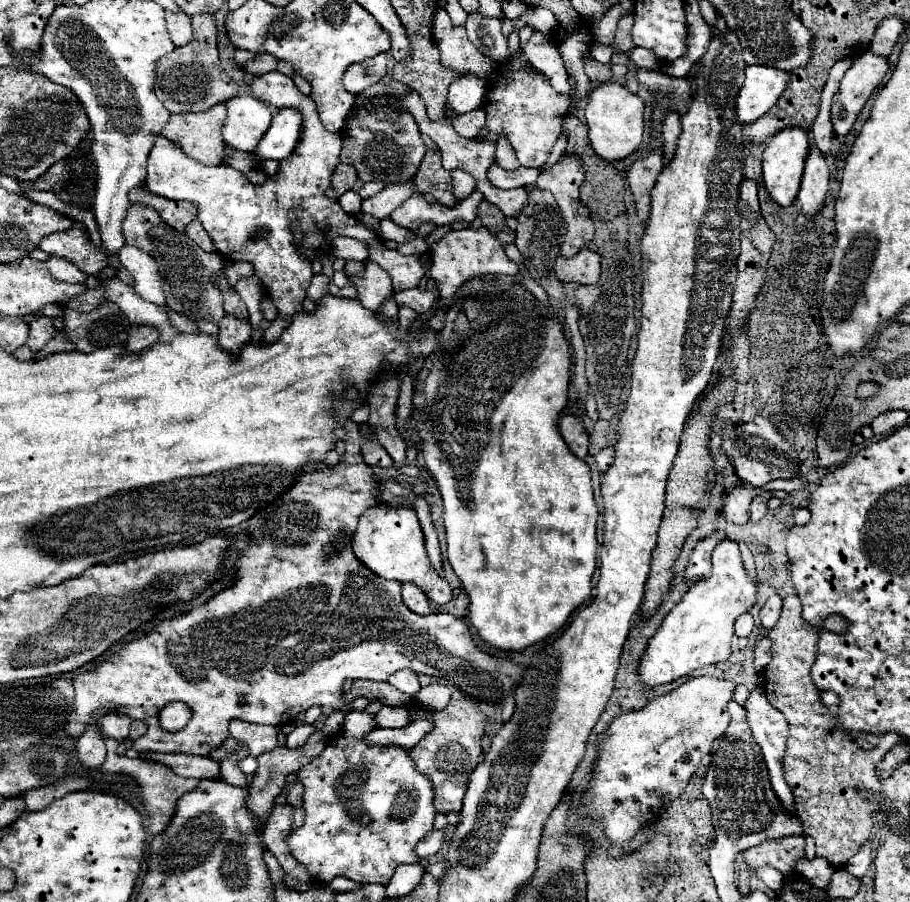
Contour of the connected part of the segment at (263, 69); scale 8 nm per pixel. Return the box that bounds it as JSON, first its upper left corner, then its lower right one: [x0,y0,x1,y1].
[245,53,277,77]

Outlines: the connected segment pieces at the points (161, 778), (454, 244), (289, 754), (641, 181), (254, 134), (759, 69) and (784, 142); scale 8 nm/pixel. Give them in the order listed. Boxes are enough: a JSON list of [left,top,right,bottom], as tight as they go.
[[100,750,199,835],[429,227,519,299],[247,731,325,823],[627,149,665,223],[223,95,271,153],[737,65,791,123],[763,127,811,207]]

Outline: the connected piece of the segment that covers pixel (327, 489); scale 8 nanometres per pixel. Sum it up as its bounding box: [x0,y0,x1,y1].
[69,421,523,757]

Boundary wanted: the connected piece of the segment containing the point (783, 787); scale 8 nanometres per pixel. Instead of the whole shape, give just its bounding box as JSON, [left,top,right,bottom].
[747,689,795,813]

